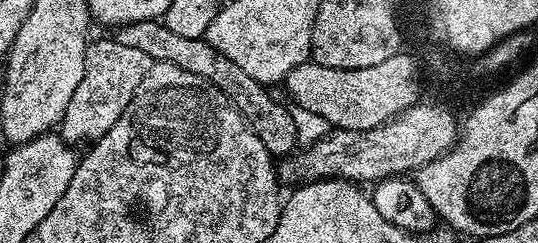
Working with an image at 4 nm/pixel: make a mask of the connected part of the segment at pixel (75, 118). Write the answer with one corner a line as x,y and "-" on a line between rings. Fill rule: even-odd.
114,39
92,40
87,46
81,83
77,83
77,91
73,91
73,99
69,99
69,107
61,122
64,142
94,143
104,137
129,107
141,79
145,79
145,71
149,71
151,64
153,58
145,51
137,51
137,47
121,47
121,43

